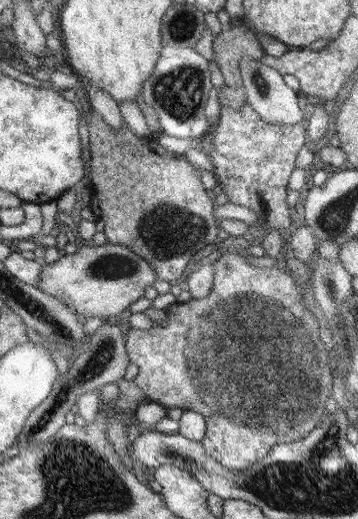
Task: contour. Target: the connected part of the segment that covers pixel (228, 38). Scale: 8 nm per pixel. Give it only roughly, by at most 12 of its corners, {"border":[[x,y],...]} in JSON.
{"border":[[234,26],[214,36],[212,61],[228,87],[243,88],[240,57],[265,55],[253,32]]}

